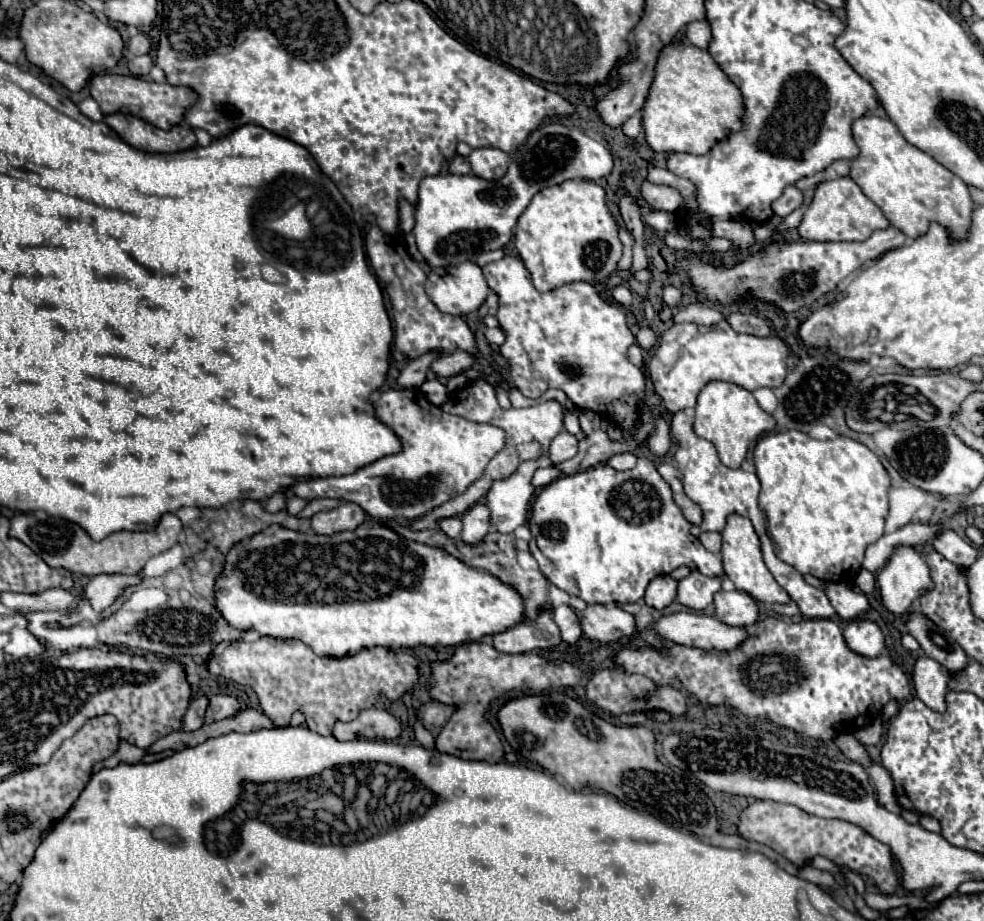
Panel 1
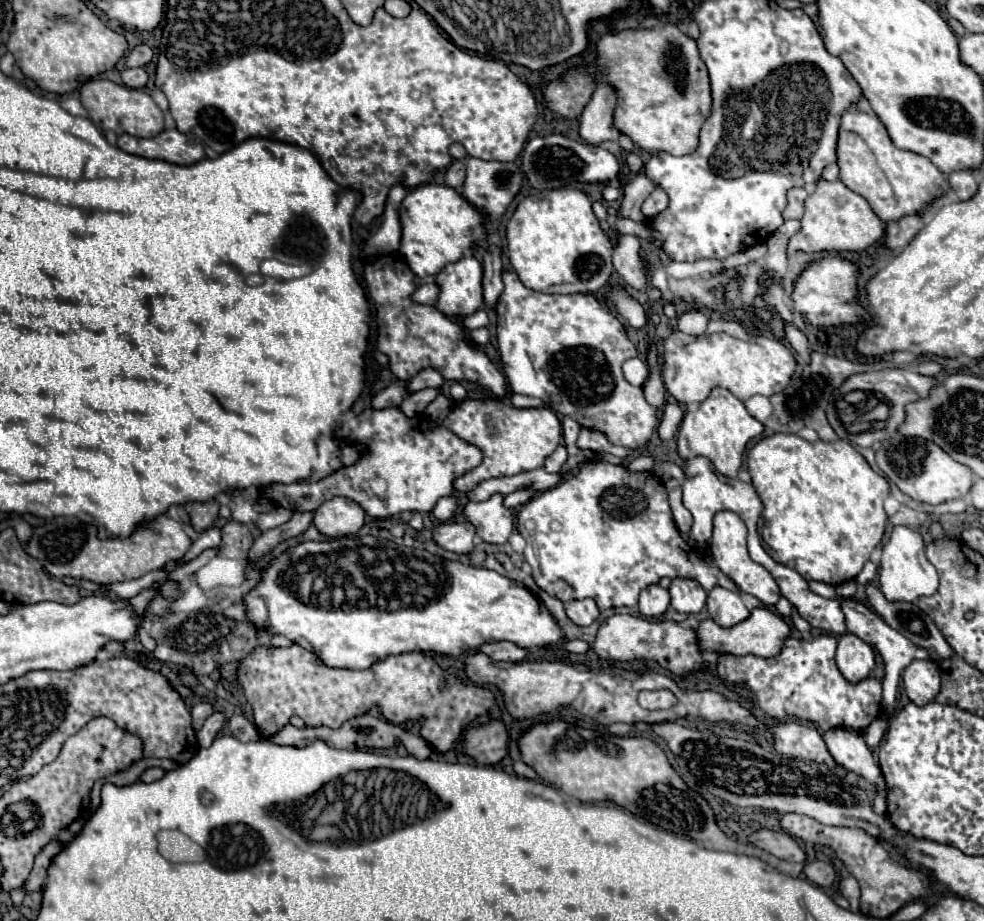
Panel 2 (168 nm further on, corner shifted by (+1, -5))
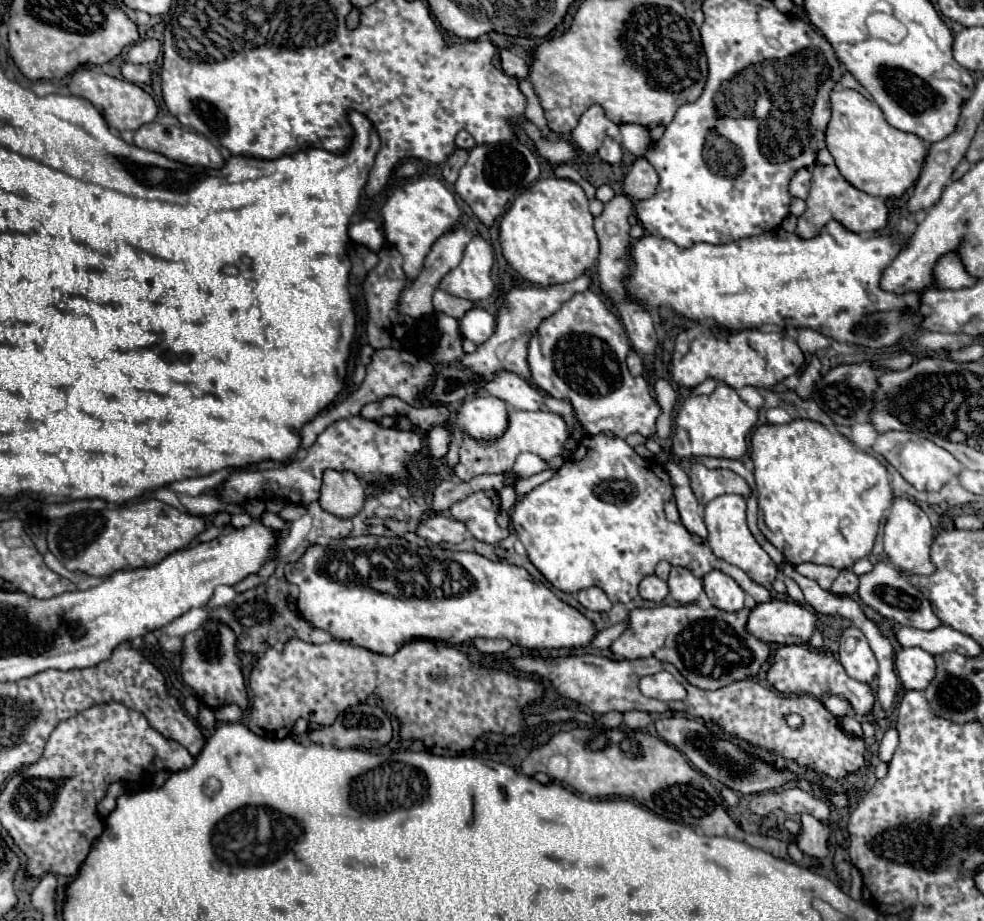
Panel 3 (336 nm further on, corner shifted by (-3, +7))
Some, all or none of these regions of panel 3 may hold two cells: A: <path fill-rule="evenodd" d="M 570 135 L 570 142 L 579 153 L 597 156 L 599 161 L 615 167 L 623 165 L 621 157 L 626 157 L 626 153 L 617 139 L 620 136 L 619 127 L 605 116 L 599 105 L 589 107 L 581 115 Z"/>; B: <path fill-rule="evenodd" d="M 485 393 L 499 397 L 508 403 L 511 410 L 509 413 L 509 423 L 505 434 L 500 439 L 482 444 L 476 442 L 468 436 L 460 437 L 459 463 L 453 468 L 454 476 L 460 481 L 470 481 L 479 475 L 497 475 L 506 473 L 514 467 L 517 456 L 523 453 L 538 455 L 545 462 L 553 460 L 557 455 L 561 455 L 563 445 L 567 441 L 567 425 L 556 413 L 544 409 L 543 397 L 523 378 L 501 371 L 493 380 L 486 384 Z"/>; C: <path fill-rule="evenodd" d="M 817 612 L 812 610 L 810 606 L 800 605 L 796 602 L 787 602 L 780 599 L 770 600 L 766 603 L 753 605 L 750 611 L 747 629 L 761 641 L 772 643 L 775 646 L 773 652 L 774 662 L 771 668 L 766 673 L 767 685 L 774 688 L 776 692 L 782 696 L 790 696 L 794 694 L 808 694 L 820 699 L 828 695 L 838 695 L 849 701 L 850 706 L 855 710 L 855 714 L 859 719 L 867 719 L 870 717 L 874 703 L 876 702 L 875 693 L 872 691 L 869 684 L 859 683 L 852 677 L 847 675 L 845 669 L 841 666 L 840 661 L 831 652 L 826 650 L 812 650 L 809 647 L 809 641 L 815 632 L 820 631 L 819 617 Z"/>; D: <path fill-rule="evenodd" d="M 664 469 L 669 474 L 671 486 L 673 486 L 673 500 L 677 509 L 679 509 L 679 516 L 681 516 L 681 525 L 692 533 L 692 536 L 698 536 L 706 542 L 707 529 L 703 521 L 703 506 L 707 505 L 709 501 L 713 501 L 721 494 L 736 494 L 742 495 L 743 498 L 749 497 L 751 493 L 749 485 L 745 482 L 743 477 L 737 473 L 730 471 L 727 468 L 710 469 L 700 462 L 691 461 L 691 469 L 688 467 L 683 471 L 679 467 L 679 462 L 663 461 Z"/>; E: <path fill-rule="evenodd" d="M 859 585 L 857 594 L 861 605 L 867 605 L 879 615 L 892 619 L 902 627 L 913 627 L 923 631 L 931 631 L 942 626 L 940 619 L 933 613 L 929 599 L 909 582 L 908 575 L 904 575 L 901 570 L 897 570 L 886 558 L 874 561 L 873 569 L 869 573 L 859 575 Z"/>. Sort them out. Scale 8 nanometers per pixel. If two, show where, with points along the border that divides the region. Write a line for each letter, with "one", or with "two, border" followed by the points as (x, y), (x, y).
A: two, border (616, 138), (607, 136), (600, 144), (596, 155)
B: two, border (511, 409), (528, 410), (544, 409)
C: two, border (808, 646), (803, 644), (784, 644), (775, 647)
D: two, border (688, 470), (687, 476), (690, 488), (702, 506)
E: one

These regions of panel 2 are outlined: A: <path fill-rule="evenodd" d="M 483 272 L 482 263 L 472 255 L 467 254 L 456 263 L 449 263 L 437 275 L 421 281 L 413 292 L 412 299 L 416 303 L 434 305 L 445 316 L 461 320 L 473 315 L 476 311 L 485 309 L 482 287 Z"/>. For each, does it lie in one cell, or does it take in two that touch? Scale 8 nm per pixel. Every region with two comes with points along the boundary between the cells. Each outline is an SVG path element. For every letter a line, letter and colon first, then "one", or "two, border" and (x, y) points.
A: two, border (430, 277), (438, 288), (434, 304)

